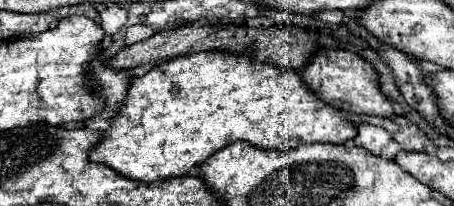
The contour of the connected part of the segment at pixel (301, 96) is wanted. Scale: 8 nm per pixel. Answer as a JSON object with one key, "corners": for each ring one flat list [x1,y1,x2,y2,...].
{"corners":[[198,52,166,60,144,76,134,78,118,114,112,118,112,126,102,132,100,144,88,152,88,158,110,166,130,180,156,182,172,176,186,176,194,166,200,166,200,162,234,142,248,142,260,150,294,150,312,142,344,144,356,136,356,126,350,124,344,112,322,102,312,90,308,90,298,78,298,72,252,62,252,58,246,56,246,52]]}

